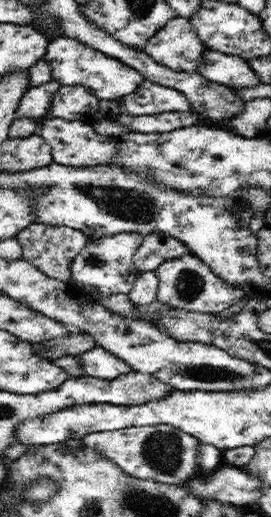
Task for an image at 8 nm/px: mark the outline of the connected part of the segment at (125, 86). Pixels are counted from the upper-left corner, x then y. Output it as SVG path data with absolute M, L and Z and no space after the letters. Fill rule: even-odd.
M51 35L45 52L45 59L52 65L53 78L62 84L83 84L100 100L112 100L126 96L137 90L145 81L145 76L138 69L121 60L94 50L87 44L63 35Z

